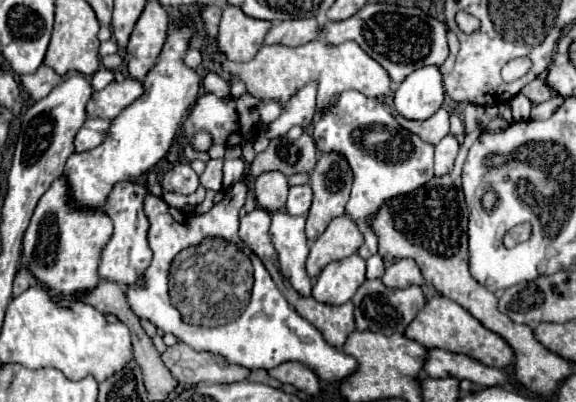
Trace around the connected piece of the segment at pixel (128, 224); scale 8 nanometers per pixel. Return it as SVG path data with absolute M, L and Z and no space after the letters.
M120 181L114 185L110 197L106 199L106 207L104 211L108 213L108 217L114 223L114 233L110 237L110 241L106 243L106 247L102 249L102 257L100 257L100 267L98 273L102 279L110 279L110 281L118 281L124 285L132 285L132 283L142 283L140 275L146 269L146 265L150 263L150 247L146 241L146 229L148 229L148 221L142 209L142 199L146 195L146 187L138 185L134 181Z

